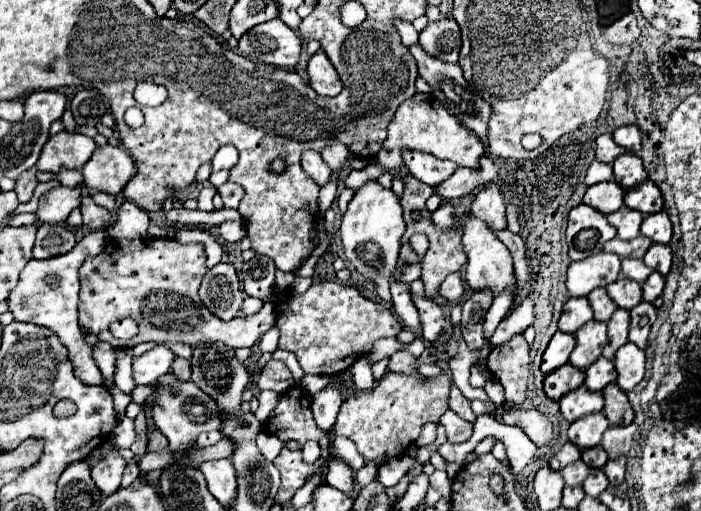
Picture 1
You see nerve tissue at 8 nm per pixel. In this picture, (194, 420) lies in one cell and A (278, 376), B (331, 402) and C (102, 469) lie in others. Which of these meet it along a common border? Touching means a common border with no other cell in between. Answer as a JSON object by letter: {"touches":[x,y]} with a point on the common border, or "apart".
{"A":"apart","B":"apart","C":"apart"}

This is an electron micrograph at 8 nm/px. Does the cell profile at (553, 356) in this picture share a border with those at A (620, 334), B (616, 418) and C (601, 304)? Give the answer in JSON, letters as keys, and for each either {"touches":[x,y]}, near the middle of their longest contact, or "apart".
{"A":"apart","B":"apart","C":"apart"}

